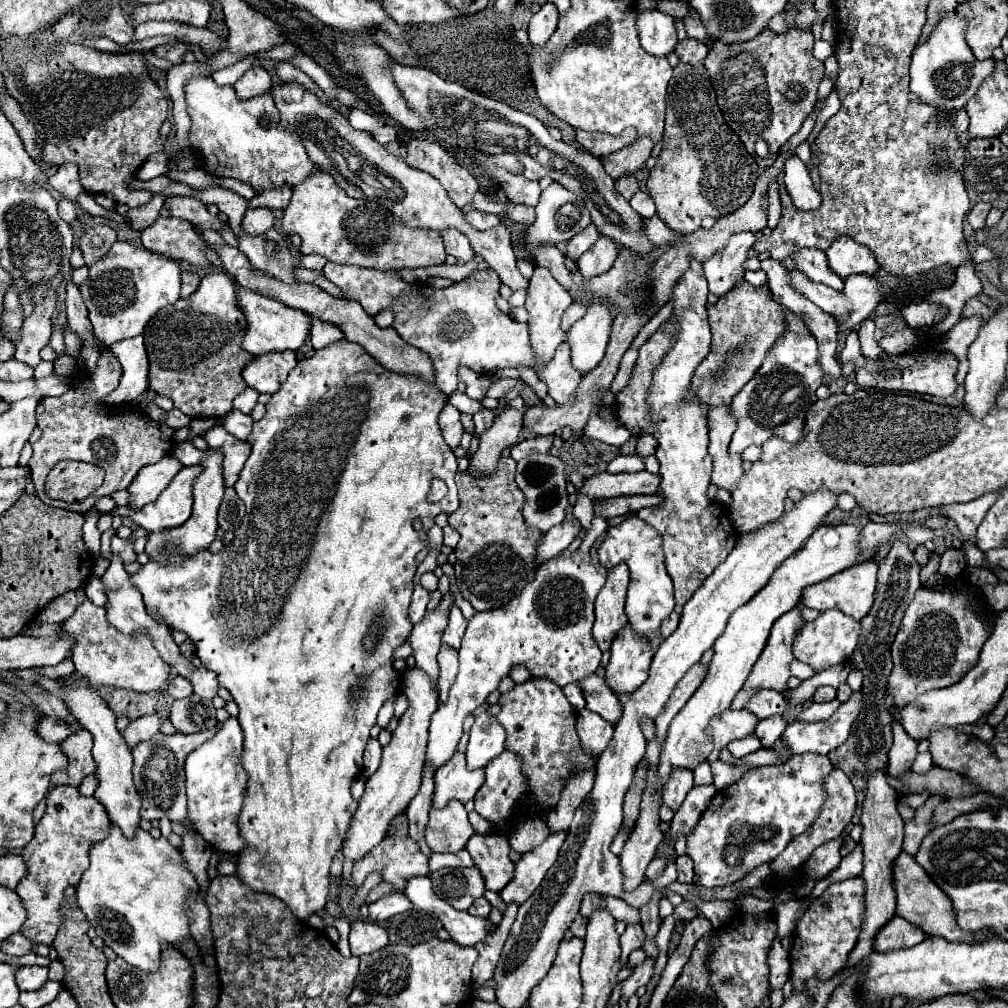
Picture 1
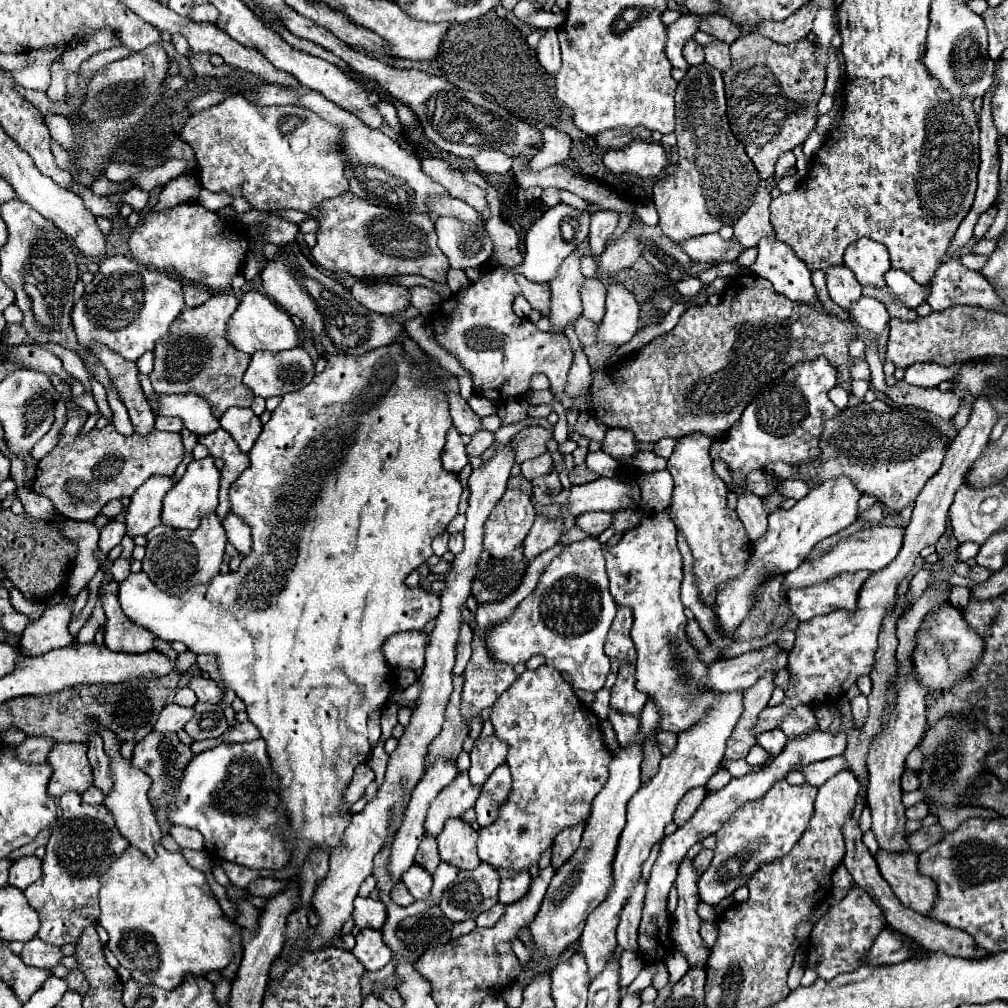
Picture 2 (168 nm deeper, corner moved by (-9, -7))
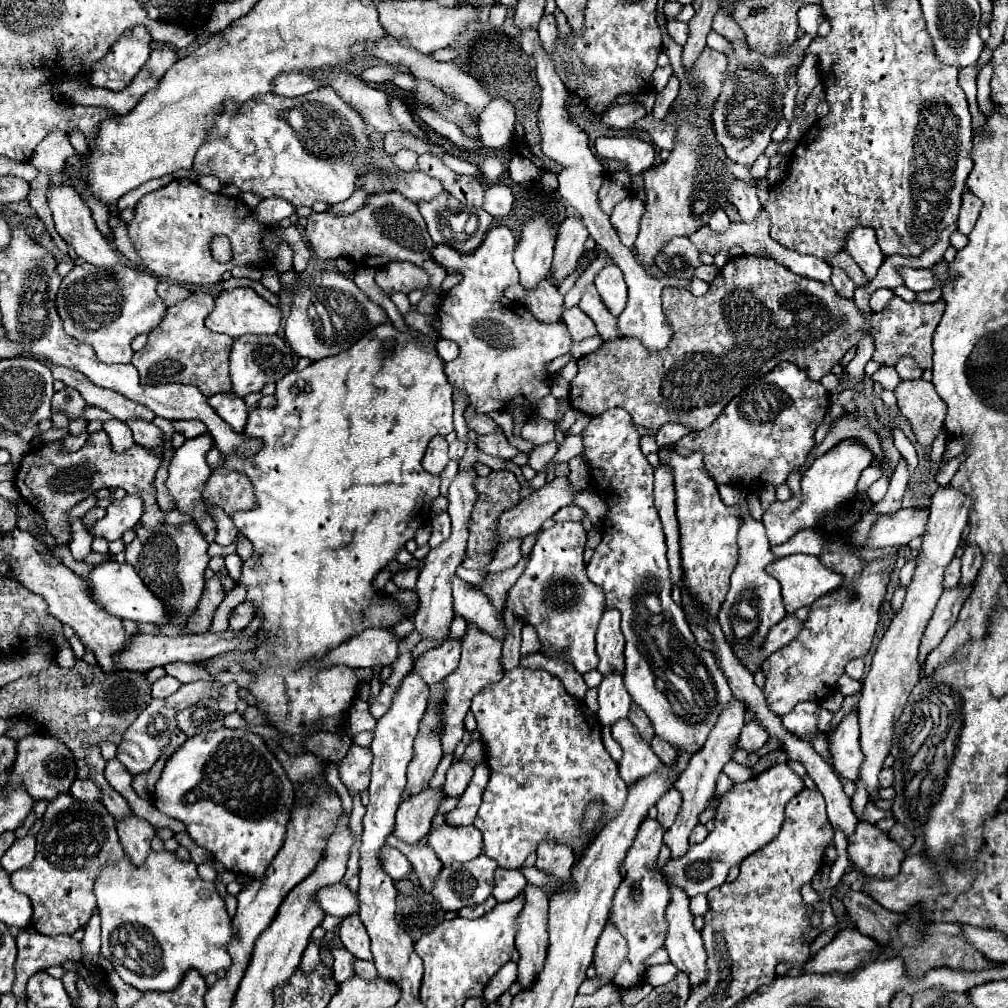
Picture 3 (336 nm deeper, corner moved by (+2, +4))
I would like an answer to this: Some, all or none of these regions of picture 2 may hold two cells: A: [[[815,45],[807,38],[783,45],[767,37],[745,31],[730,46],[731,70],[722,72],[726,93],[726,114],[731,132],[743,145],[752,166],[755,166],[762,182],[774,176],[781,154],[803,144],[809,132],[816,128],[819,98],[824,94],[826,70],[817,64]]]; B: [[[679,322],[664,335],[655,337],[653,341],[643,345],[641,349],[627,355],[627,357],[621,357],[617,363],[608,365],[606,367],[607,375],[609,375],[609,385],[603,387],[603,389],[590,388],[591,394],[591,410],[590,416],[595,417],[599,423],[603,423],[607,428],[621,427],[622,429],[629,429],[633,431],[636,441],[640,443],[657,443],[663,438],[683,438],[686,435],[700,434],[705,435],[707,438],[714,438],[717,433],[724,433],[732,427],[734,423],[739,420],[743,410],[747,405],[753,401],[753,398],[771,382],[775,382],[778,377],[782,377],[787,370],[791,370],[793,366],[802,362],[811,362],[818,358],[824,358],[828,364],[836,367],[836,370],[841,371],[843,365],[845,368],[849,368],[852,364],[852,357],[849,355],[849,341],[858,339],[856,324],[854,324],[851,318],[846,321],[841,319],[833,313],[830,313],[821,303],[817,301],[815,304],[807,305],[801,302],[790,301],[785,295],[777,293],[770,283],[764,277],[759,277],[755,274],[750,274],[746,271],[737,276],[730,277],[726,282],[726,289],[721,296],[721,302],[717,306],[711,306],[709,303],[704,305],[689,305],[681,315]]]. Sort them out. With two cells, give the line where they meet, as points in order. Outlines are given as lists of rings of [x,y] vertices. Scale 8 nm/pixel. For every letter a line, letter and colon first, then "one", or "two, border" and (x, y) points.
A: one
B: one

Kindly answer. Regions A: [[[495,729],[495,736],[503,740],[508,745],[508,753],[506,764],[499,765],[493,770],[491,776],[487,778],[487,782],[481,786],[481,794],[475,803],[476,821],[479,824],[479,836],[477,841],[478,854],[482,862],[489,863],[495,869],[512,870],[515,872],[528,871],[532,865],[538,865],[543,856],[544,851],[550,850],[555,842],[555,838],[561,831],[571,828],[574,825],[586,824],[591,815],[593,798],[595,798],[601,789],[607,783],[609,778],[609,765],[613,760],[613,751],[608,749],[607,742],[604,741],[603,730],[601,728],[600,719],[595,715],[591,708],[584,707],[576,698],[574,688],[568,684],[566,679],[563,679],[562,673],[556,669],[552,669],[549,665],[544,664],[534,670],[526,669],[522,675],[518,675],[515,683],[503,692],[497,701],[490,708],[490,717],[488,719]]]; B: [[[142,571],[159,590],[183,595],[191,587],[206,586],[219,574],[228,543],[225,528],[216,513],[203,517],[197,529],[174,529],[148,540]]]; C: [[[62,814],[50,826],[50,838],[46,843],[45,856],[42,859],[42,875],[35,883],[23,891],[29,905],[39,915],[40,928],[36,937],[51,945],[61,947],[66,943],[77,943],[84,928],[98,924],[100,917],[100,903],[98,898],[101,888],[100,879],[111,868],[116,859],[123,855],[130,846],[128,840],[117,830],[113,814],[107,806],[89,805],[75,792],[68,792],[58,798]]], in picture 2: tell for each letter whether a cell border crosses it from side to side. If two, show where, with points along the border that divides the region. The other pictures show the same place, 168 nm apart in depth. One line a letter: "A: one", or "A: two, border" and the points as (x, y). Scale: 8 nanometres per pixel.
A: two, border (505, 764), (510, 771), (510, 790), (498, 808), (496, 817), (490, 824), (482, 827)
B: one
C: one

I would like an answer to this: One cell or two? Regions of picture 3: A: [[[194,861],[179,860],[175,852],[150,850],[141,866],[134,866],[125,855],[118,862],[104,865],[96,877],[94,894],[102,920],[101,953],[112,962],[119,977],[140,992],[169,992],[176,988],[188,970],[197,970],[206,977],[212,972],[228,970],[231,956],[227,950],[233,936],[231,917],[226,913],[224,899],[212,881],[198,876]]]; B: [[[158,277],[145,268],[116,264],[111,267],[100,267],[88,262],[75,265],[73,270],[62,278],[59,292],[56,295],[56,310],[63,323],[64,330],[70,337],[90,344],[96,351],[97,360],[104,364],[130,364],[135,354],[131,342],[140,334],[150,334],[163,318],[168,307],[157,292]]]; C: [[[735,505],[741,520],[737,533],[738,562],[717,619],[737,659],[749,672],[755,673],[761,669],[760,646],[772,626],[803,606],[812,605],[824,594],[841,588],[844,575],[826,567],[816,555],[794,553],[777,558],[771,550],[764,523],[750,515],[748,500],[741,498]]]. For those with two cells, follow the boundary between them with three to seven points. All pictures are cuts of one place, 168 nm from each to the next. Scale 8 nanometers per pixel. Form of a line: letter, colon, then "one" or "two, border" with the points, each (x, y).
A: one
B: one
C: two, border (777, 559), (766, 568), (766, 571), (780, 584), (783, 607), (787, 614)

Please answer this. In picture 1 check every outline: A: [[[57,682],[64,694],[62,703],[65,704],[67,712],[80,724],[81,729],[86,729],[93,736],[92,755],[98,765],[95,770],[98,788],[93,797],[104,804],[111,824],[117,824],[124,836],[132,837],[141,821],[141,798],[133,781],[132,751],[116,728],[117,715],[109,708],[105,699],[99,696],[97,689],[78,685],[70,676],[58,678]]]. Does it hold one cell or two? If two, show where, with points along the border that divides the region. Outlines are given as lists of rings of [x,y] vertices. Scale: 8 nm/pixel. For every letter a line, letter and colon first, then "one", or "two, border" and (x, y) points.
A: one

